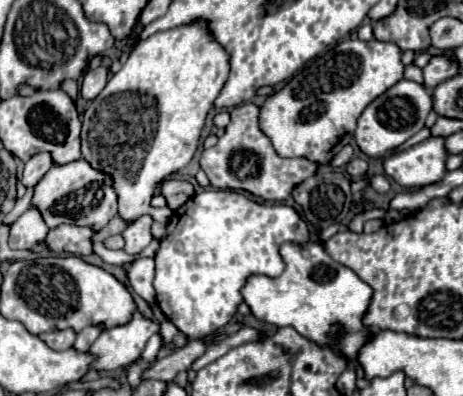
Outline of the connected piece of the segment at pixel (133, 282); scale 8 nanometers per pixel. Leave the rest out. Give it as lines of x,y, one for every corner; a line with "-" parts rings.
138,259
132,263
130,271
126,271
128,275
128,283
134,289
134,293
138,293
142,299
146,299
146,303
154,305
154,259

